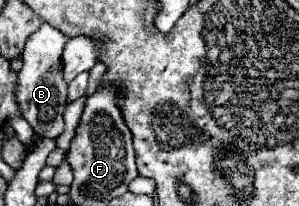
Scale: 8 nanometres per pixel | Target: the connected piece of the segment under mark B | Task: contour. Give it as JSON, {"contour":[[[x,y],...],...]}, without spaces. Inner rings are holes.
{"contour":[[[43,22],[37,32],[33,32],[23,50],[23,68],[17,80],[17,100],[25,120],[33,126],[37,138],[55,138],[65,130],[63,112],[67,106],[67,82],[63,80],[63,46],[69,38]]]}

